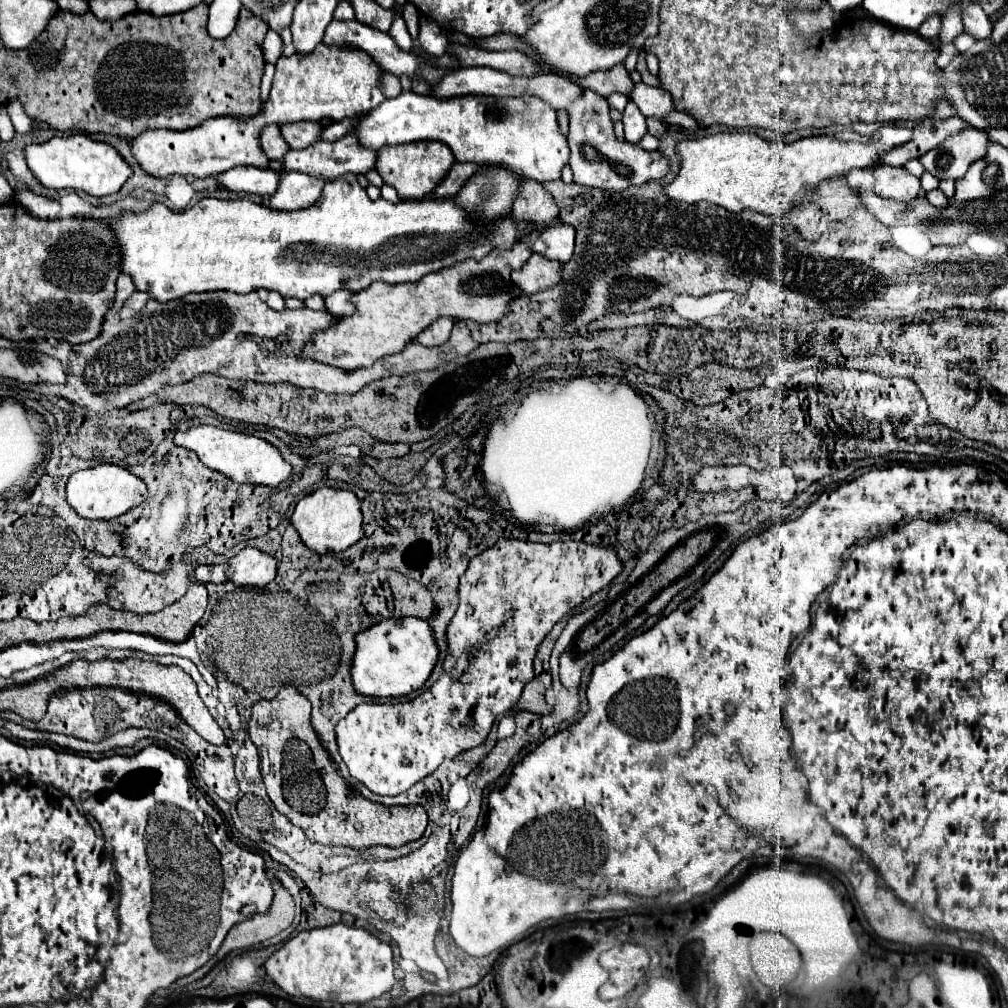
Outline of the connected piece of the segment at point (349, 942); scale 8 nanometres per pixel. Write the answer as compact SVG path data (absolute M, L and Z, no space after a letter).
M334 924L314 928L290 938L264 964L268 976L290 996L362 1004L386 994L394 984L392 948L362 928Z

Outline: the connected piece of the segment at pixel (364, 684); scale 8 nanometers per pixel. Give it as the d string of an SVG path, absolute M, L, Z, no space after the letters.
M390 618L356 636L356 656L352 662L352 682L364 696L398 698L424 686L438 662L438 646L428 620Z

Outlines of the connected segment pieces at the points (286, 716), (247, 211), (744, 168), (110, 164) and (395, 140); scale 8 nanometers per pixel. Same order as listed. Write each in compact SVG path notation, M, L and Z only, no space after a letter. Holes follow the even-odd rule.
M292 686L282 688L274 700L260 700L252 708L248 734L256 744L262 760L266 792L294 826L302 828L310 842L350 846L356 850L372 846L400 848L422 838L428 826L428 814L422 806L384 806L356 794L340 776L338 766L318 740L310 722L310 700ZM312 756L312 760L308 760ZM326 822L326 824L324 824Z
M344 174L342 178L338 178L338 182L326 182L324 190L322 190L322 196L320 200L310 206L310 208L304 208L304 210L294 210L294 212L278 212L274 208L268 208L268 206L260 206L260 204L254 204L250 200L216 200L216 198L202 198L196 206L192 206L190 210L186 212L172 212L170 208L166 208L162 202L152 202L148 210L142 210L142 212L122 212L118 218L110 218L106 220L108 224L108 230L112 232L112 238L114 242L118 244L120 248L120 272L122 274L128 274L132 276L132 282L136 286L136 290L140 292L146 292L150 294L154 300L158 302L170 302L170 300L176 300L176 298L182 298L186 294L192 294L192 292L214 292L214 290L230 290L230 292L238 292L238 294L246 294L246 292L252 292L252 290L258 290L258 288L268 288L268 290L278 290L284 298L300 298L300 300L306 300L310 298L312 294L322 294L322 296L328 296L336 290L350 290L350 292L360 292L364 290L366 286L370 286L372 282L376 280L382 280L382 282L390 282L390 284L396 284L396 282L416 282L420 280L422 276L430 274L430 272L436 272L440 268L446 268L446 266L452 266L456 262L462 262L466 258L482 258L484 254L488 254L490 250L494 248L510 248L514 242L522 240L522 224L514 224L512 218L504 218L504 220L498 220L496 226L492 228L484 228L484 236L480 240L480 230L472 224L472 222L466 222L464 218L464 212L454 204L452 198L446 198L446 200L434 200L434 198L424 198L424 200L406 200L406 202L398 202L398 204L390 204L386 202L384 198L378 198L378 200L370 200L366 190L360 188L358 180L354 174Z
M884 126L872 136L862 136L854 130L842 130L834 134L822 134L822 136L806 136L790 144L778 144L760 138L754 132L720 132L720 134L710 134L702 136L696 140L680 140L676 144L676 156L680 160L680 170L676 178L664 186L664 194L672 200L686 202L686 204L696 204L700 200L708 204L716 204L726 208L728 212L742 212L746 208L772 214L776 218L782 218L792 206L802 204L810 198L810 192L814 186L826 178L840 178L844 176L850 168L870 168L878 162L880 154L904 144L910 140L912 130L904 130L898 126Z
M72 134L64 138L50 138L44 144L28 144L24 148L26 164L34 178L54 190L82 190L92 196L108 196L122 188L130 176L128 164L118 156L118 152L104 142L96 142L84 134Z
M402 92L398 98L384 100L378 108L370 110L348 134L358 138L364 148L380 150L382 146L406 144L419 140L438 140L450 146L458 162L474 164L502 164L510 170L518 170L524 178L534 178L540 182L558 180L562 168L568 164L568 144L558 130L556 112L552 106L538 98L494 98L480 94L466 94L454 98L426 98L414 92Z

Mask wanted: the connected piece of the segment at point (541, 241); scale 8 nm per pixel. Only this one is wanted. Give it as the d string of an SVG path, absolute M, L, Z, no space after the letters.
M556 222L552 228L546 228L536 242L532 244L532 250L542 254L544 258L558 260L558 262L568 262L574 254L574 226Z

